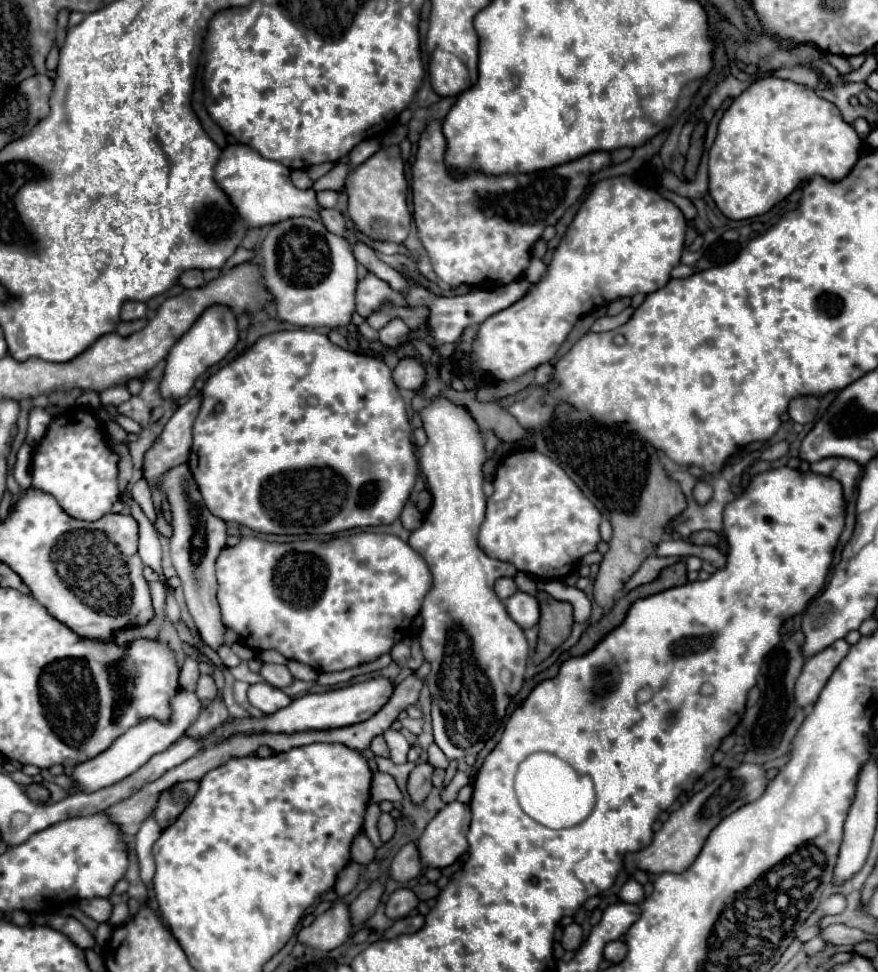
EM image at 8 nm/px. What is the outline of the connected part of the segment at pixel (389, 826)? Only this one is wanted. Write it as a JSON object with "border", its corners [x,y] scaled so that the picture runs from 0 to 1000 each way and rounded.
{"border":[[[434,836],[434,843],[432,843],[432,857],[434,857],[434,865],[443,865],[450,857],[450,845],[443,836]]]}

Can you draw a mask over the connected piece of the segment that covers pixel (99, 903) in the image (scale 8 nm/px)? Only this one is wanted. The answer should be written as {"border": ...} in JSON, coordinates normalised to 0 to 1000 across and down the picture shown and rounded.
{"border":[[[104,925],[104,927],[90,927],[88,935],[92,935],[99,943],[104,943],[110,950],[120,950],[126,943],[126,929],[124,925]]]}

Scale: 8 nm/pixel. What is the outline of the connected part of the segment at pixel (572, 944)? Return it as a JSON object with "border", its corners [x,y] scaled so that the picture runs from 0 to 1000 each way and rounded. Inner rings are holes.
{"border":[[[650,950],[644,954],[641,958],[641,966],[639,966],[639,972],[644,978],[655,978],[659,976],[659,972],[664,970],[664,960],[662,960],[662,954],[657,950]]]}

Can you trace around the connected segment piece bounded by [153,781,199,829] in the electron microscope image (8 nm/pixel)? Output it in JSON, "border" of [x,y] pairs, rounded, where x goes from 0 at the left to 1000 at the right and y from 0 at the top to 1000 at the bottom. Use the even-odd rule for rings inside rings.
{"border":[[[208,803],[181,818],[174,841],[183,853],[192,851],[208,836],[208,832],[215,828],[215,824],[224,816],[224,812],[227,812],[224,803]]]}

